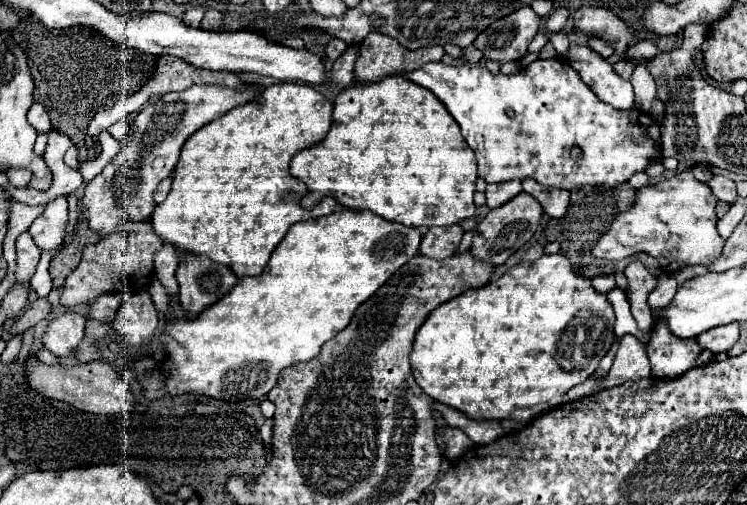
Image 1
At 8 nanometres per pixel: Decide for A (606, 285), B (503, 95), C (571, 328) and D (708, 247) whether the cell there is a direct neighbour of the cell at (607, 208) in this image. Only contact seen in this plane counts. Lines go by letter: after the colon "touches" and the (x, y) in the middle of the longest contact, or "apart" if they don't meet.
A: touches (602, 274)
B: touches (599, 184)
C: touches (572, 269)
D: touches (608, 230)

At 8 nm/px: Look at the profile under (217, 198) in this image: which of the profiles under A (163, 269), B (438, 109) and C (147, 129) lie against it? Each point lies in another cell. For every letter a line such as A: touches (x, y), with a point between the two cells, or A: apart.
A: touches (170, 243)
B: touches (319, 140)
C: touches (207, 124)

